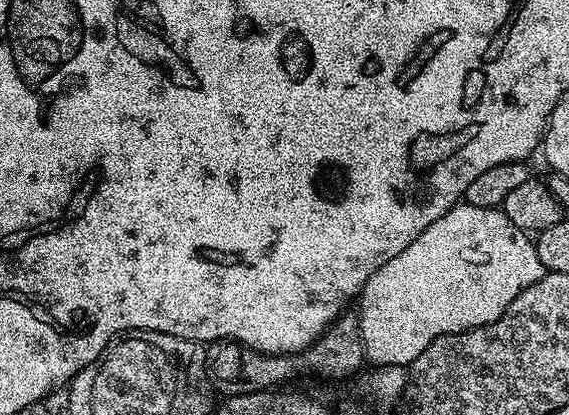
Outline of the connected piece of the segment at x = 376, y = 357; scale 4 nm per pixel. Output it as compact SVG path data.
M454 205L430 229L420 231L396 259L388 259L388 263L381 265L362 288L356 312L366 361L375 361L373 364L378 367L409 367L436 337L463 333L500 319L512 299L543 276L538 246L531 234L516 227L501 208Z

